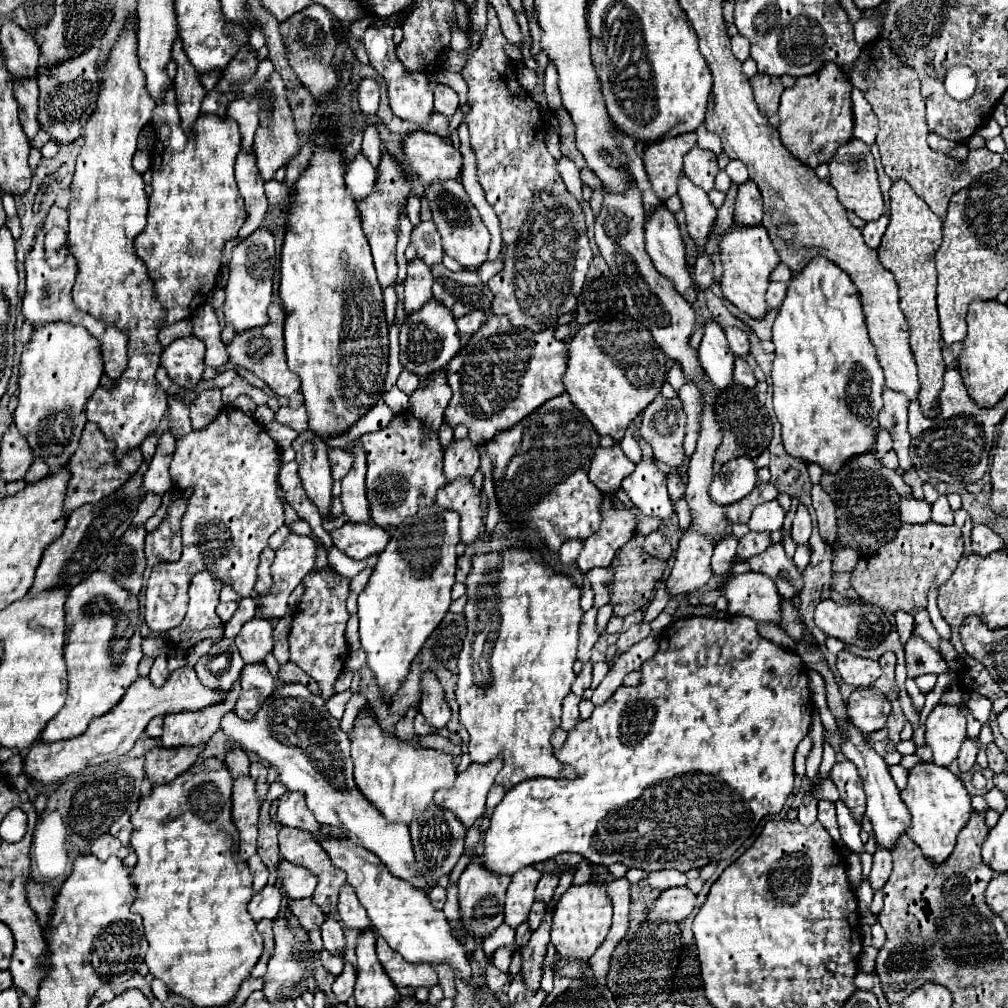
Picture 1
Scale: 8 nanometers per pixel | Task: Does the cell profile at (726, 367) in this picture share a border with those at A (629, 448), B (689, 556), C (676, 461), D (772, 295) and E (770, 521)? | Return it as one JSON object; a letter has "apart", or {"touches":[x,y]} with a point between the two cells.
{"A":"apart","B":{"touches":[710,381]},"C":"apart","D":"apart","E":"apart"}

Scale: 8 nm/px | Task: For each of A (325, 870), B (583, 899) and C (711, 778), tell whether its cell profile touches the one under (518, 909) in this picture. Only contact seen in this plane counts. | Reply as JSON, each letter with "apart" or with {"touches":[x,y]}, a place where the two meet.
{"A":"apart","B":"apart","C":{"touches":[521,868]}}

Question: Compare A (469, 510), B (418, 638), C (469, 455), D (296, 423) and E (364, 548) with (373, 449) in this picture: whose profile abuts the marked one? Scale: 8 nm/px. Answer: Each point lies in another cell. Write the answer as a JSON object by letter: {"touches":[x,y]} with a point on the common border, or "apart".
{"A":{"touches":[437,490]},"B":{"touches":[412,516]},"C":{"touches":[441,468]},"D":"apart","E":{"touches":[381,528]}}

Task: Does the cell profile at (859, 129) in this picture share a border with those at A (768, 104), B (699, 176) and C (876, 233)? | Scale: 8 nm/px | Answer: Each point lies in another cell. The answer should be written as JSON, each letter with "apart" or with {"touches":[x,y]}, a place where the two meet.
{"A":"apart","B":"apart","C":"apart"}

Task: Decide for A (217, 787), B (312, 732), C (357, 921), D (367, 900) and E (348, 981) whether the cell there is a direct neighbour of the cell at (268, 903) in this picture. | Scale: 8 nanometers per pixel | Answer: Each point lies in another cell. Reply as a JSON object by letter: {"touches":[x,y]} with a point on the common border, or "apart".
{"A":{"touches":[248,909]},"B":"apart","C":"apart","D":"apart","E":"apart"}

